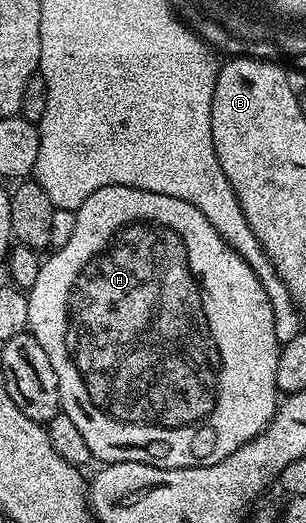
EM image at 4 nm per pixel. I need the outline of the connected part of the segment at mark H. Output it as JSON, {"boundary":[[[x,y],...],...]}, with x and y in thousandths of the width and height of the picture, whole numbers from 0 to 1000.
{"boundary":[[[343,356],[291,371],[242,413],[245,430],[219,461],[157,497],[150,491],[137,499],[134,524],[121,524],[121,539],[108,539],[88,558],[88,623],[121,654],[134,654],[134,669],[160,677],[160,692],[173,692],[203,793],[225,797],[252,822],[265,822],[278,853],[291,853],[301,874],[324,883],[444,880],[516,895],[654,895],[722,883],[761,860],[784,857],[814,839],[814,830],[856,826],[905,786],[899,709],[918,660],[899,595],[859,541],[729,457],[683,417],[670,417],[637,390],[592,379],[552,379],[539,371],[500,371],[422,356]]]}

